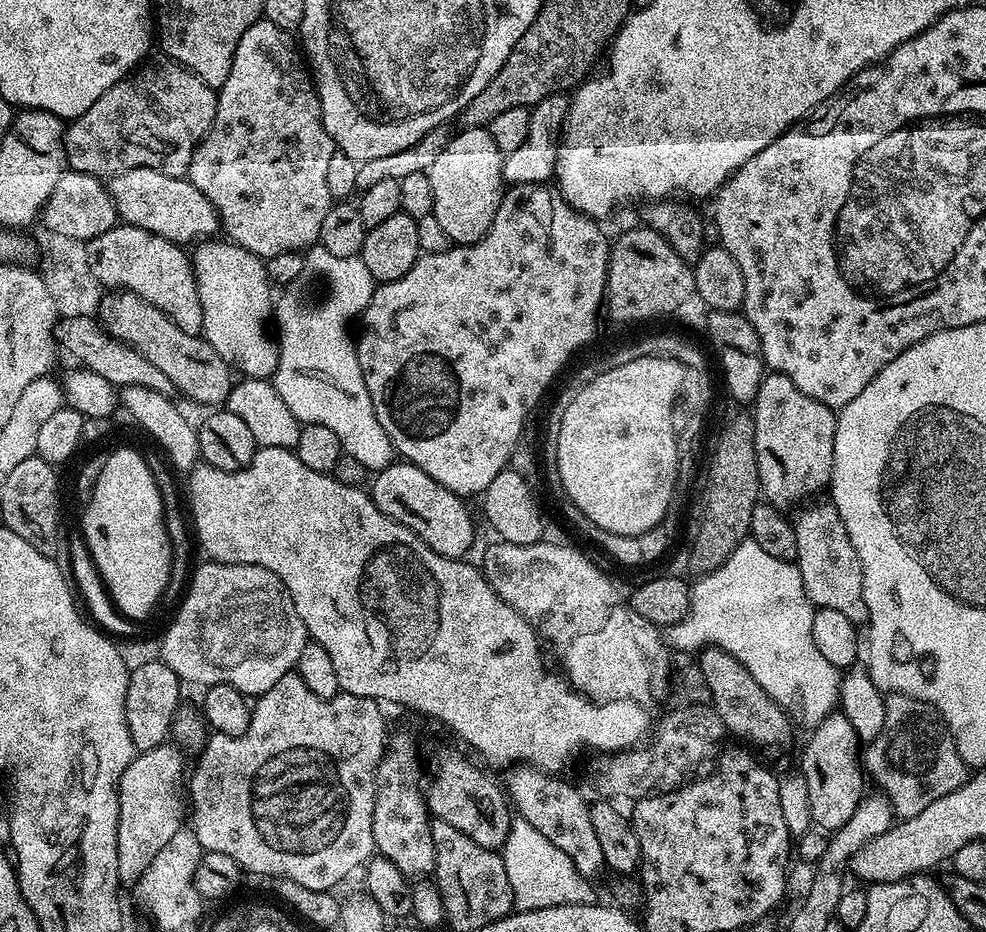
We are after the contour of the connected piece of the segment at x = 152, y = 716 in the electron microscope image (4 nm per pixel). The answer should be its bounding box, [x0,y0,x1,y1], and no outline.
[126,658,182,753]

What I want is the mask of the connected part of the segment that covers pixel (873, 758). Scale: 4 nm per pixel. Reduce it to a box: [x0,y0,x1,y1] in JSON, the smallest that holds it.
[866,692,966,818]

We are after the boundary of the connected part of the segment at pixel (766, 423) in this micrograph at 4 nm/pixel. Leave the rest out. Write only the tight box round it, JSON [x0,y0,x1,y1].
[750,371,837,506]

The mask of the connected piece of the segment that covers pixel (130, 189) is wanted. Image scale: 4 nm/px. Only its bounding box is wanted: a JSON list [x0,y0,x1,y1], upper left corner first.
[106,168,221,246]

